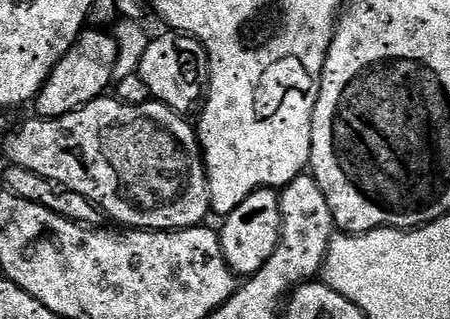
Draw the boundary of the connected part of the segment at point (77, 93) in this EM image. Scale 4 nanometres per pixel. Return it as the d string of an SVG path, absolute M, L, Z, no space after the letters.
M92 27L86 28L77 41L70 47L63 59L49 72L45 84L41 86L40 93L35 98L37 105L36 116L62 117L76 109L82 109L87 103L106 96L105 89L114 84L115 59L117 58L117 39L112 32L98 31Z

